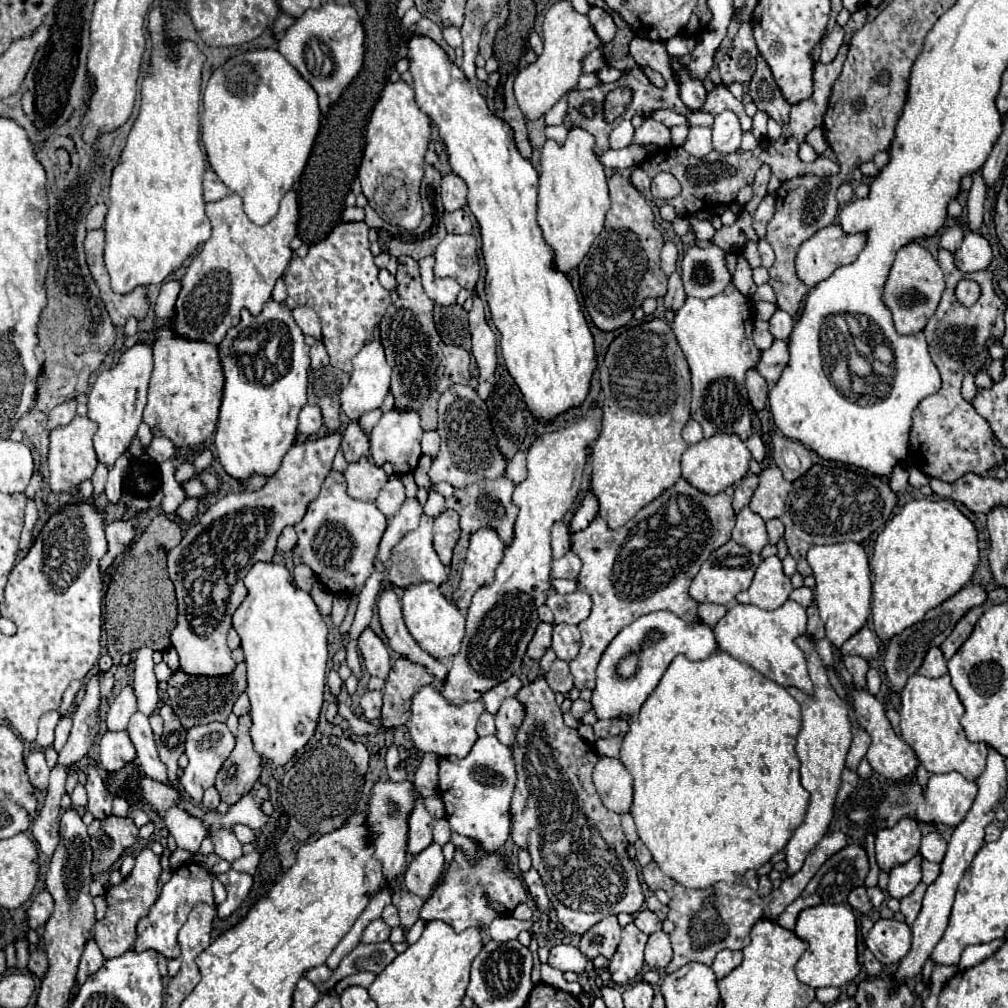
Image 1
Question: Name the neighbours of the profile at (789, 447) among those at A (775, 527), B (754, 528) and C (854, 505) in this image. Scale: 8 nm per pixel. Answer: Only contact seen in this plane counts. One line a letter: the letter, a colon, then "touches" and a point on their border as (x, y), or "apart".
A: apart
B: apart
C: touches (803, 473)

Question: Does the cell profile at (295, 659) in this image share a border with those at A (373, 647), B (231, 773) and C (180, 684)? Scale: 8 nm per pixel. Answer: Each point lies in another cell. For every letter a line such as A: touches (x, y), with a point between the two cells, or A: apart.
A: apart
B: touches (252, 740)
C: touches (245, 676)

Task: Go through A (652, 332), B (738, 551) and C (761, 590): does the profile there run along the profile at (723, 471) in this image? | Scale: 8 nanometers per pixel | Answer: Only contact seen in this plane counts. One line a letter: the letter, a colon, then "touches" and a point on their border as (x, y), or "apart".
A: touches (681, 459)
B: apart
C: apart

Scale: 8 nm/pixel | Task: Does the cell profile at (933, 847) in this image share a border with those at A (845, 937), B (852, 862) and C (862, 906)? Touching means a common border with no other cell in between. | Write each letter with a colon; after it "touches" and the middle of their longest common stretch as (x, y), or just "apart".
A: apart
B: apart
C: apart

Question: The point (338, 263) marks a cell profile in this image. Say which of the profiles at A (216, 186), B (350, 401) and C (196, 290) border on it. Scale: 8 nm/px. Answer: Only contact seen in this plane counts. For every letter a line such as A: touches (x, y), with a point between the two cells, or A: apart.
A: apart
B: touches (356, 354)
C: touches (287, 265)

